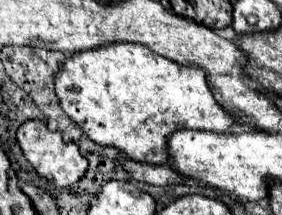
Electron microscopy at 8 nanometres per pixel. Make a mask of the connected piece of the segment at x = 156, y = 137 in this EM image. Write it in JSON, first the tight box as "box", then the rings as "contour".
{"box":[56,45,238,165],"contour":[[[106,45],[104,49],[92,49],[68,57],[62,71],[56,73],[56,95],[62,109],[80,125],[80,129],[92,141],[116,147],[128,159],[148,165],[164,165],[170,161],[168,137],[178,129],[228,133],[238,125],[232,113],[224,111],[216,103],[210,87],[206,85],[206,77],[198,67],[182,67],[166,57],[152,53],[148,47],[142,45]]]}

